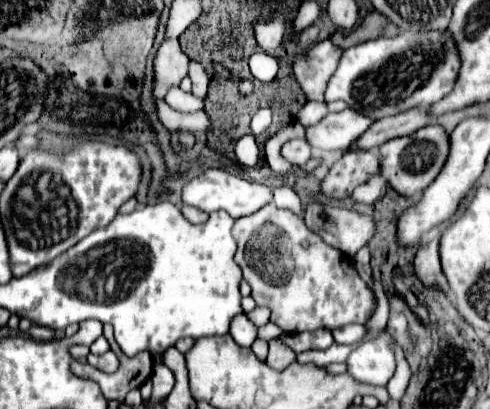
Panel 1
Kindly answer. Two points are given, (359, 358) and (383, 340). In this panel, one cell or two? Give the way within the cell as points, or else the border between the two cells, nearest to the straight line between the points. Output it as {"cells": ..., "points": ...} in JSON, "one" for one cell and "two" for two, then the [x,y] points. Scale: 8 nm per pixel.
{"cells":"one","points":[[378,355]]}

